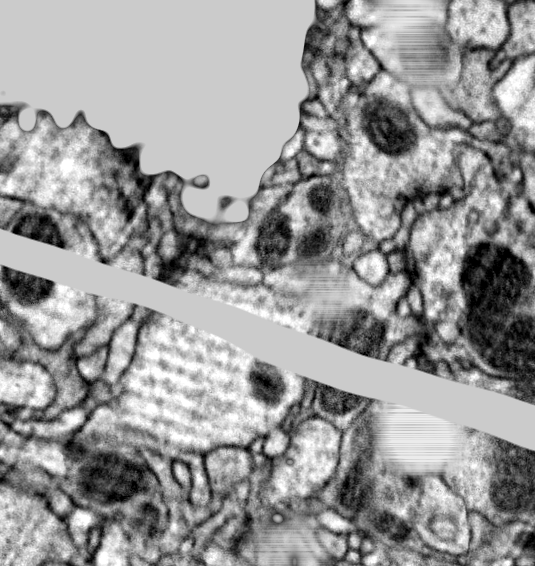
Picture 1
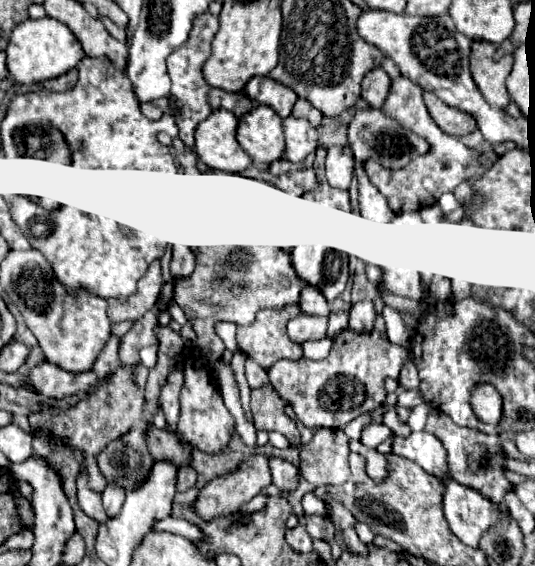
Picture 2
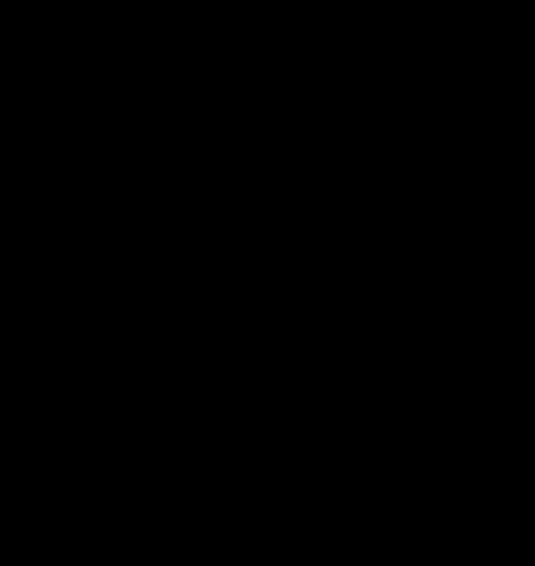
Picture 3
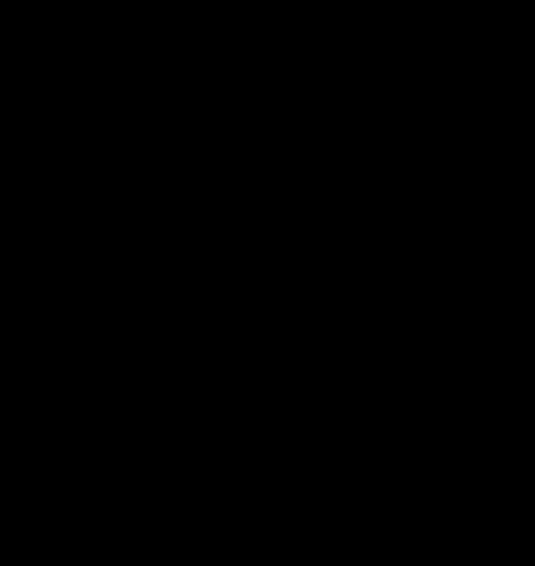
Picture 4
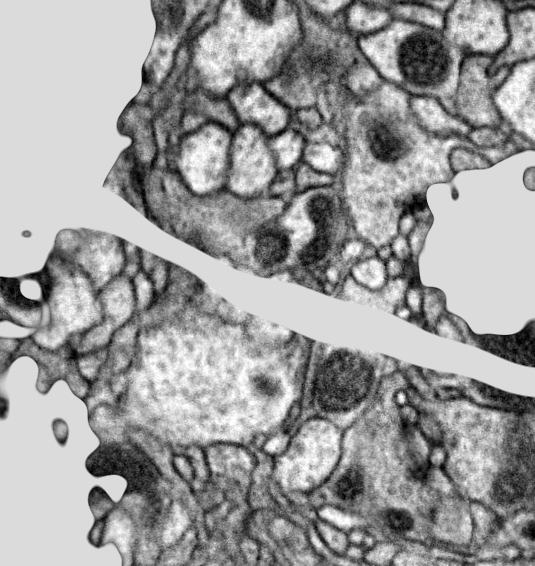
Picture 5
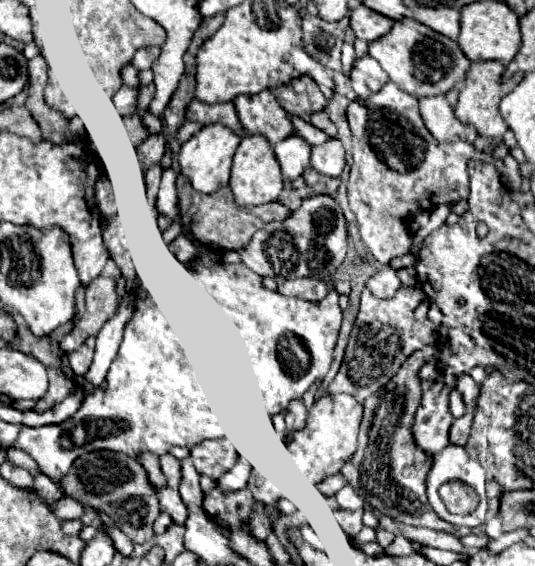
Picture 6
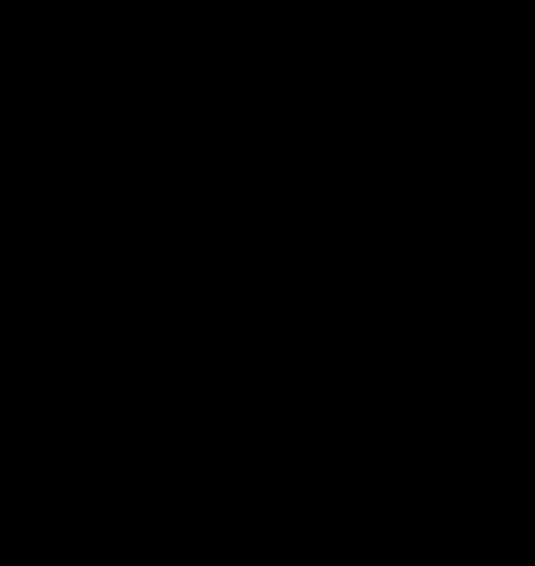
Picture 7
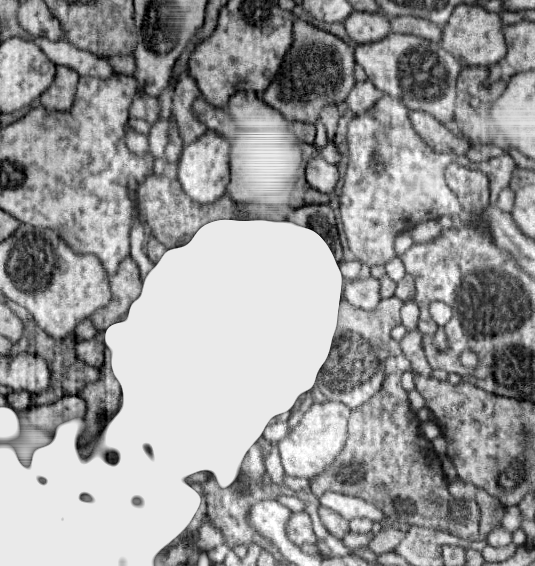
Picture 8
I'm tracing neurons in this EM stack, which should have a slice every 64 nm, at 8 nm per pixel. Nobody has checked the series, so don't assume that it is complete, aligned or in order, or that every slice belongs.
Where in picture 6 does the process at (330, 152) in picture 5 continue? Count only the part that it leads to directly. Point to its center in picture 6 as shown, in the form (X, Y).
(328, 158)

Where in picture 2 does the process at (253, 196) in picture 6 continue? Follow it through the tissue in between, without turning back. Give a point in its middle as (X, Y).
(260, 133)

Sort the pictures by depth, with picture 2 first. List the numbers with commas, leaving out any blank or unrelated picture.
2, 8, 5, 1, 6

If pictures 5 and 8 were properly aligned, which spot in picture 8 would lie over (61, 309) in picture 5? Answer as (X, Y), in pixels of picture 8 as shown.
(67, 290)

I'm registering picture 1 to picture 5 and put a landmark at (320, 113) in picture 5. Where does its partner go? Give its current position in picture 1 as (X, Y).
(323, 105)

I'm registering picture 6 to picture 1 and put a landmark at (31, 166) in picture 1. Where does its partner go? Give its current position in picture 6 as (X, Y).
(12, 187)

